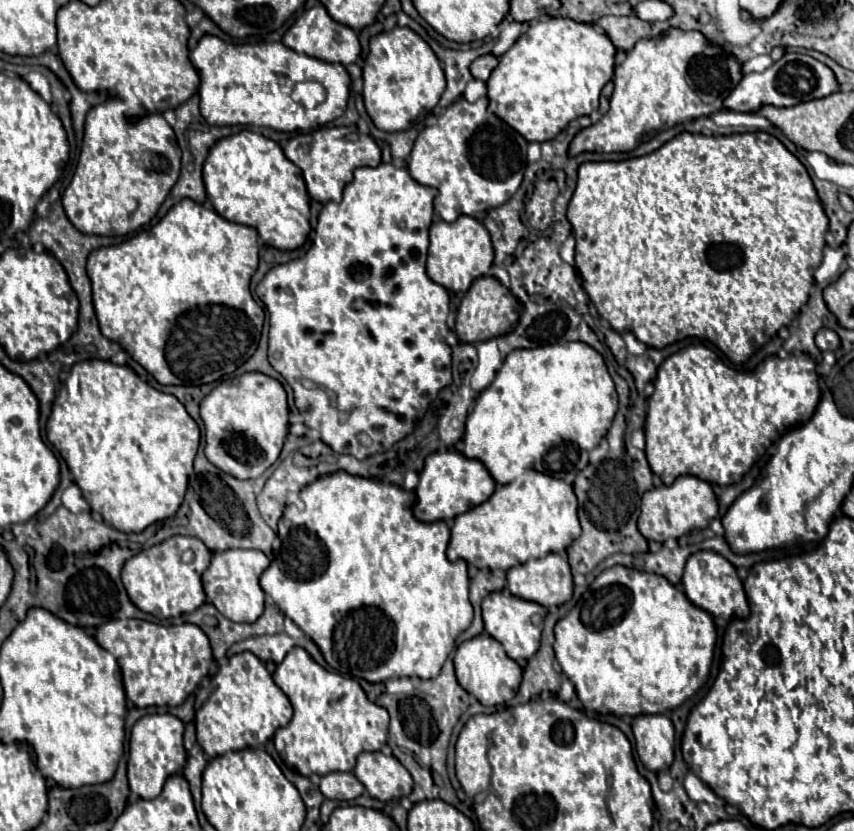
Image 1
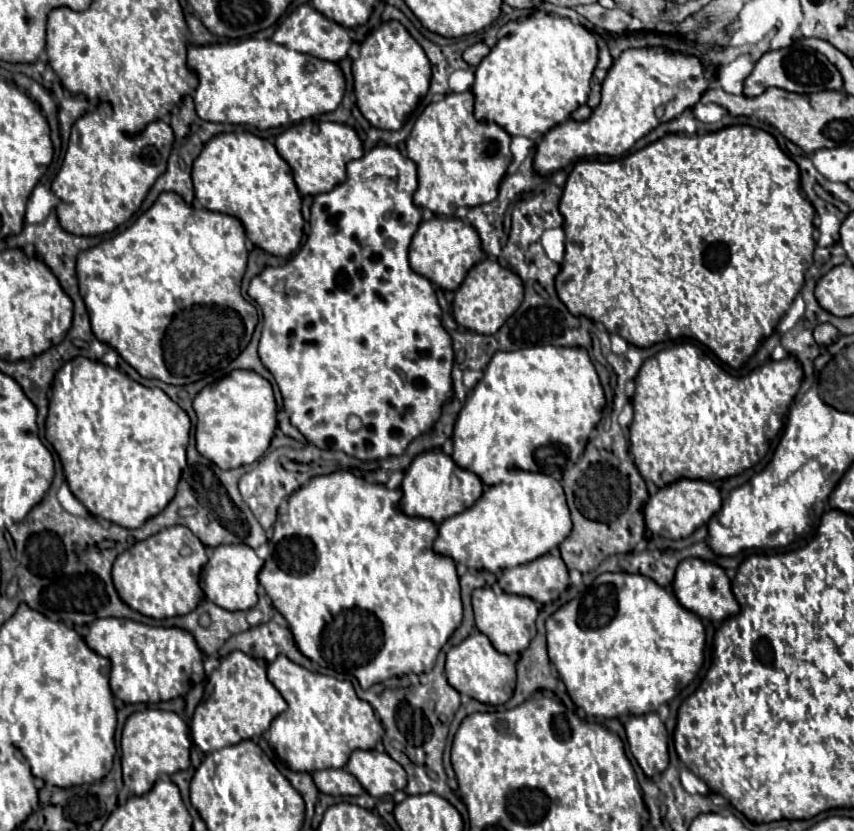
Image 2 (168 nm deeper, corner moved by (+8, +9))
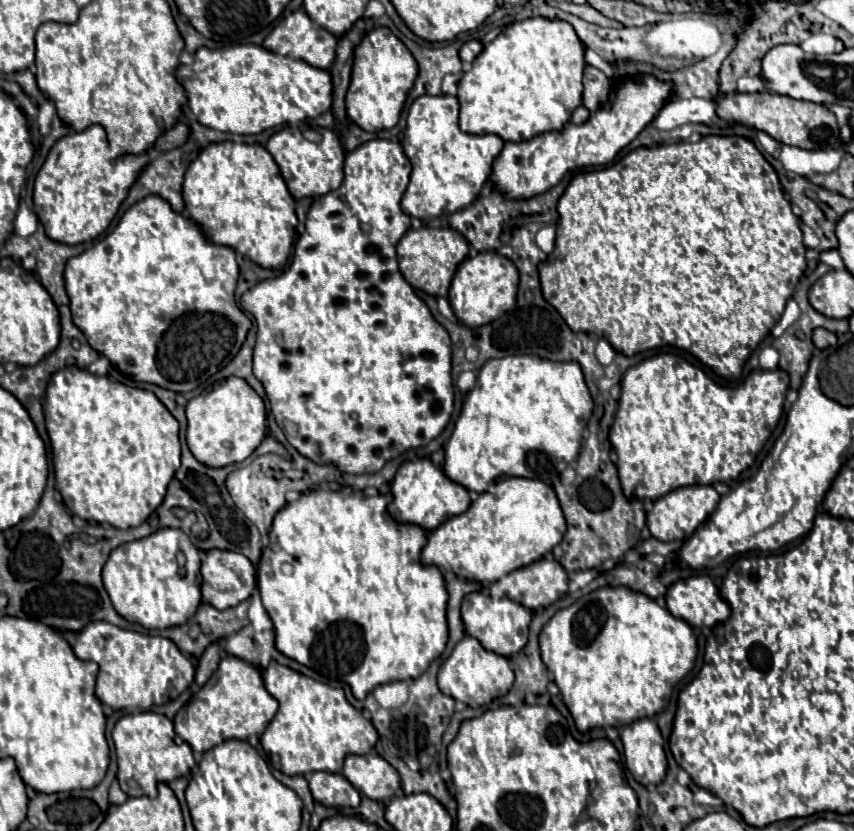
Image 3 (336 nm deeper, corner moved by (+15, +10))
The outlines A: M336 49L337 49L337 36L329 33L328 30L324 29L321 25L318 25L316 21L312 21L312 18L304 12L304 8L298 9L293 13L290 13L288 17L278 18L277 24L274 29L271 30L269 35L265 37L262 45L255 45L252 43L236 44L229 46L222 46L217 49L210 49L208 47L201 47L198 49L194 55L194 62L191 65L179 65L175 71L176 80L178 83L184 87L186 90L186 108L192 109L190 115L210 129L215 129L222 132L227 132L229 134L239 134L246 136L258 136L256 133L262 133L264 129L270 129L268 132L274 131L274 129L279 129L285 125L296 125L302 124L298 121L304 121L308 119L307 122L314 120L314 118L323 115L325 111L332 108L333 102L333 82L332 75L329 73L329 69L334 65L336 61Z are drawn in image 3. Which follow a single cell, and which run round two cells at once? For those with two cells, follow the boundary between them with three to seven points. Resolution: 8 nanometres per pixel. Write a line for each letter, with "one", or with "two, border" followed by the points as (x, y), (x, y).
A: two, border (261, 45), (279, 54), (296, 55), (313, 66), (328, 70)

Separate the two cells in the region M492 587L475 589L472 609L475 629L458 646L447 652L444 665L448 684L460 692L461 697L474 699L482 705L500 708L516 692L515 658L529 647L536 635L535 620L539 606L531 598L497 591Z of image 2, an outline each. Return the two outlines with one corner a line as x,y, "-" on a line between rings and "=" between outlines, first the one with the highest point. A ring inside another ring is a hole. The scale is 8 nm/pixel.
492,587
475,589
472,593
472,609
475,628
485,634
495,650
508,654
510,658
517,658
529,647
536,635
535,620
538,617
539,606
531,598
497,591
=
474,629
458,646
453,646
446,653
446,662
444,665
445,675
448,684
460,692
461,697
474,699
482,705
500,708
507,703
516,692
516,663
508,654
502,654
495,650
495,647
489,641
489,638

